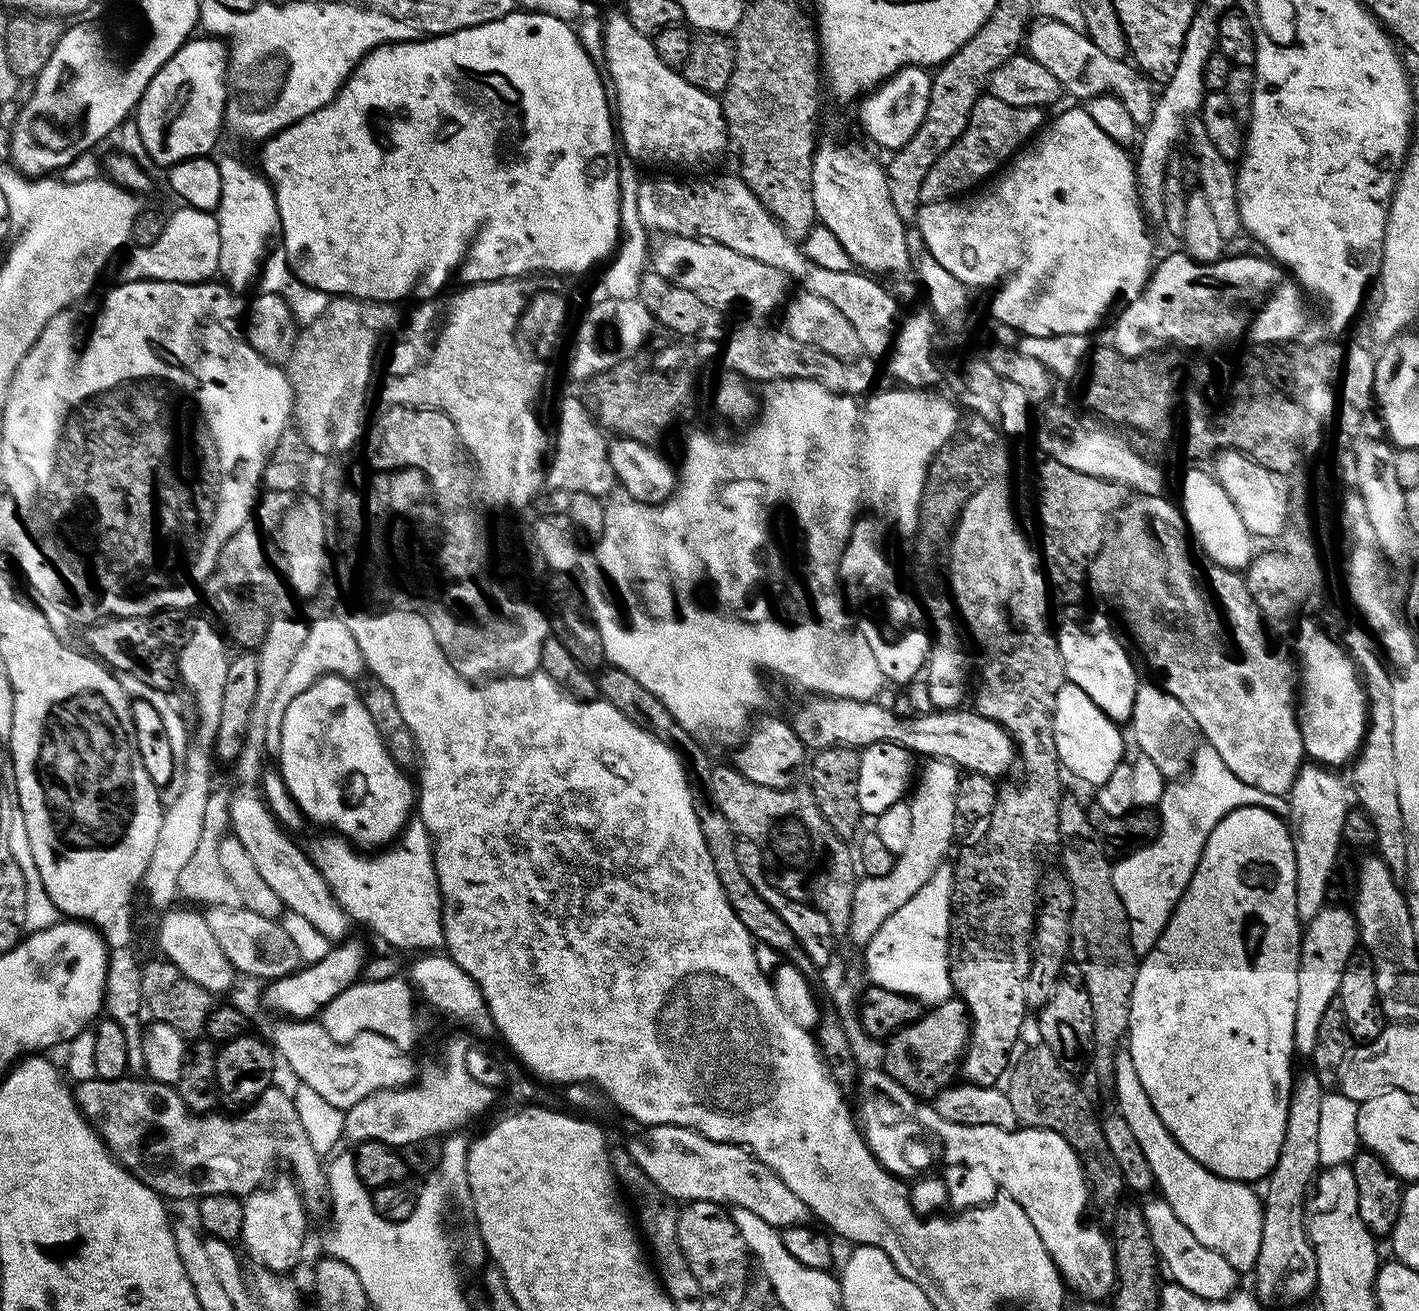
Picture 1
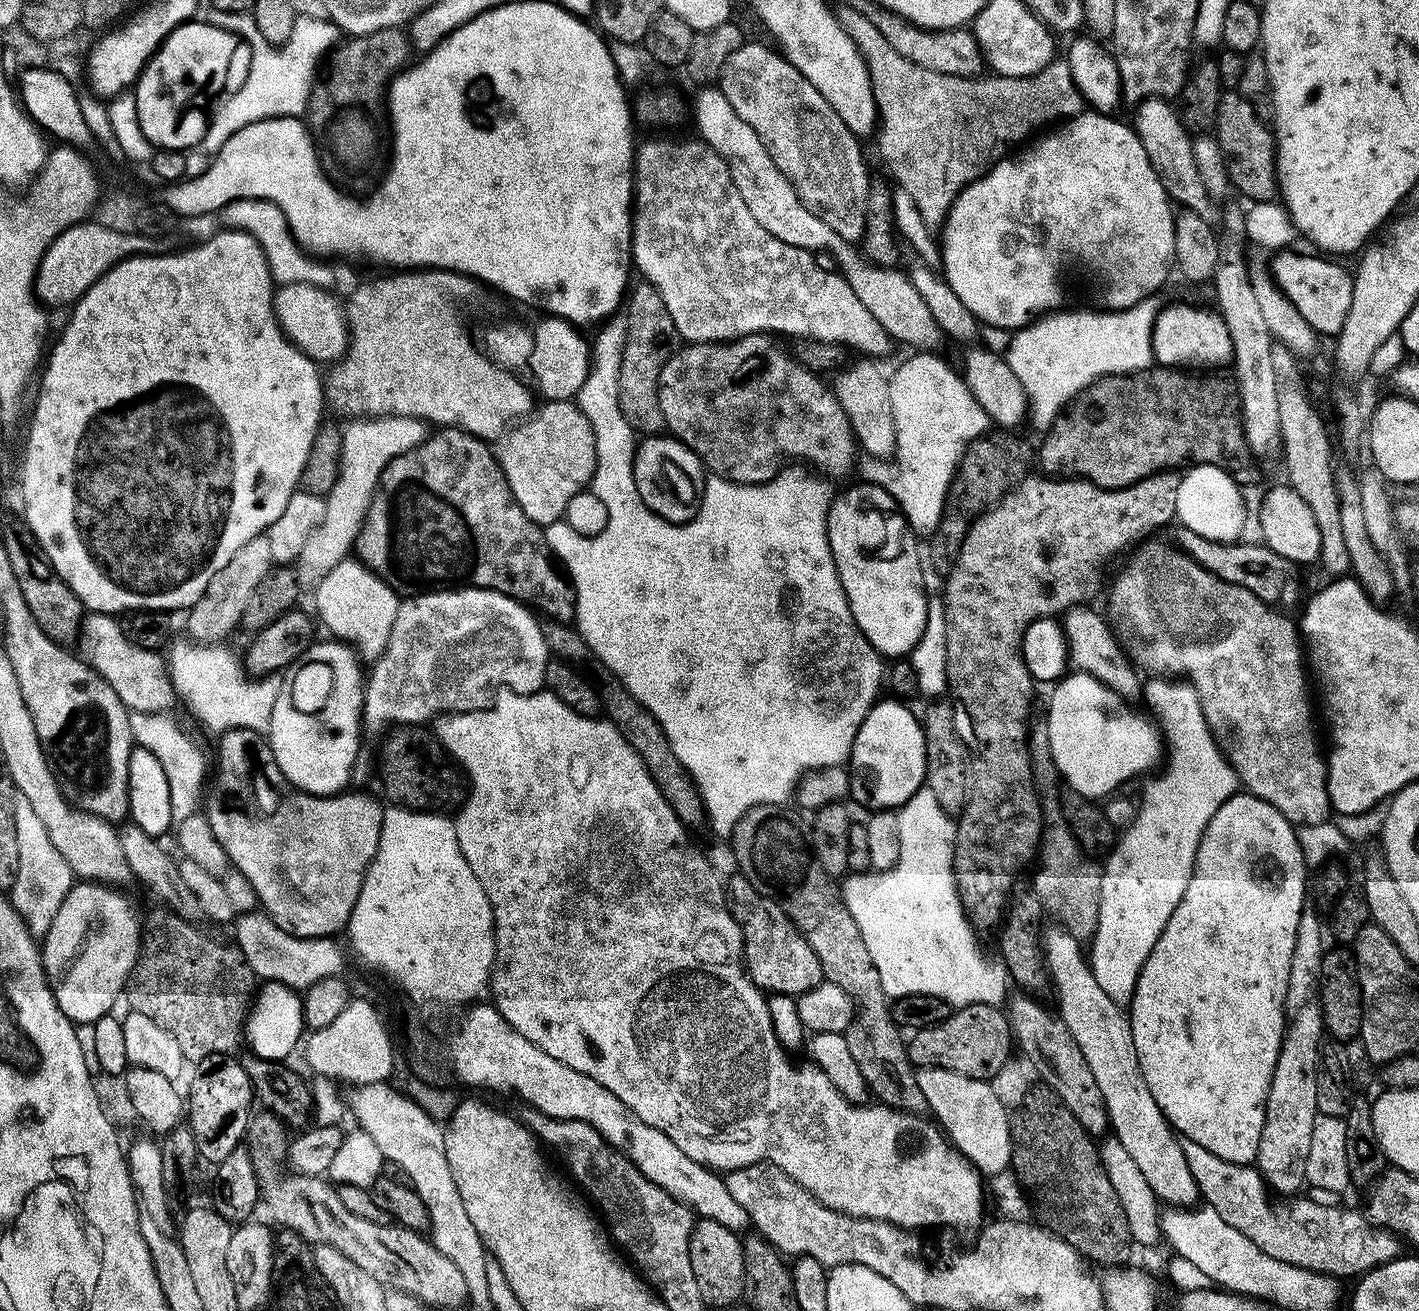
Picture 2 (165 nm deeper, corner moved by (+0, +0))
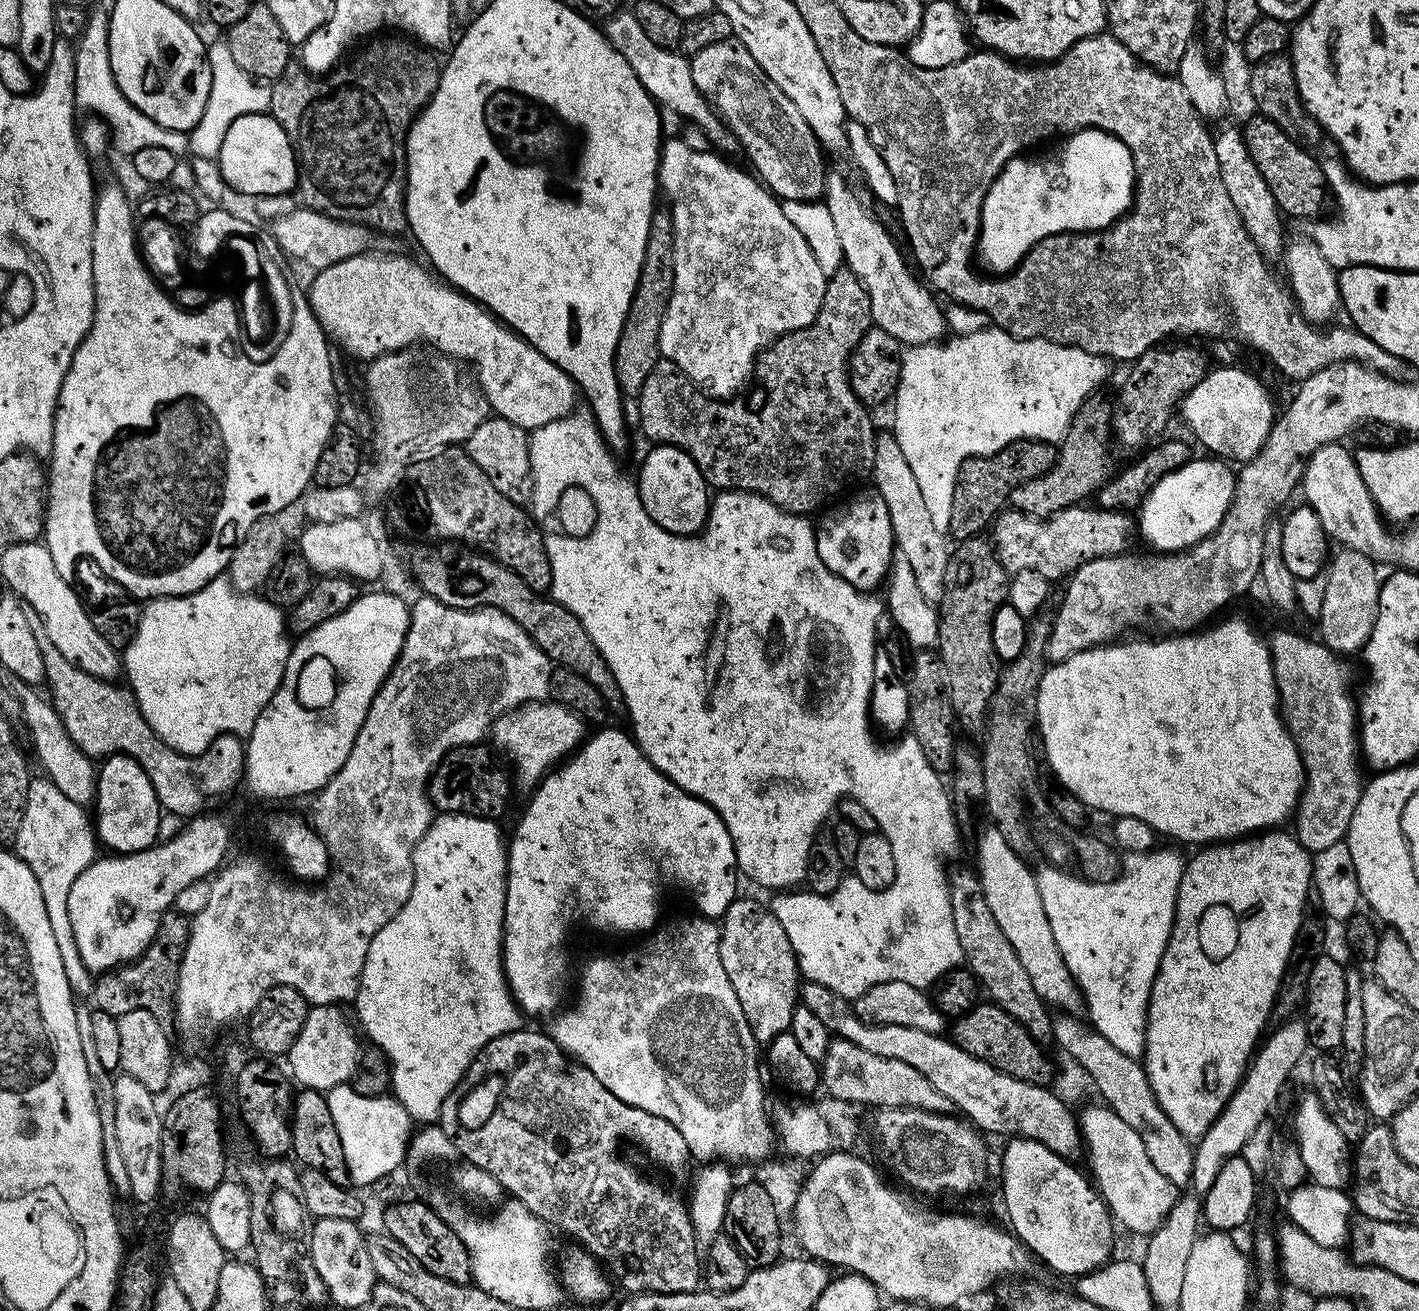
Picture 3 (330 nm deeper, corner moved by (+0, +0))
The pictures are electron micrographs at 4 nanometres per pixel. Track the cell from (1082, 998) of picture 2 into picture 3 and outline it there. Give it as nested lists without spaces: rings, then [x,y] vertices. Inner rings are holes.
[[[988,826],[976,848],[984,901],[990,906],[990,914],[994,914],[998,926],[1002,926],[1002,934],[1006,934],[1006,939],[1014,946],[1014,954],[1022,958],[1022,966],[1026,966],[1026,974],[1030,974],[1030,982],[1034,982],[1040,999],[1052,1006],[1057,1004],[1060,1010],[1076,1010],[1072,1008],[1081,1007],[1082,993],[1066,966],[1058,942],[1054,942],[1054,930],[1050,930],[1033,869],[1028,869],[1024,860],[1025,857],[1008,845],[995,826]]]

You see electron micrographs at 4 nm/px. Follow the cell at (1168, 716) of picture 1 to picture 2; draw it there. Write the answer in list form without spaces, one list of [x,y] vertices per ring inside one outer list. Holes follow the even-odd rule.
[[[1079,604],[1063,613],[1062,631],[1064,641],[1068,643],[1068,658],[1073,669],[1089,672],[1125,701],[1132,700],[1135,696],[1137,699],[1141,695],[1142,680],[1136,677],[1137,669],[1133,667],[1125,653],[1125,657],[1120,653],[1119,644],[1112,637],[1103,618],[1092,609],[1092,606]]]

